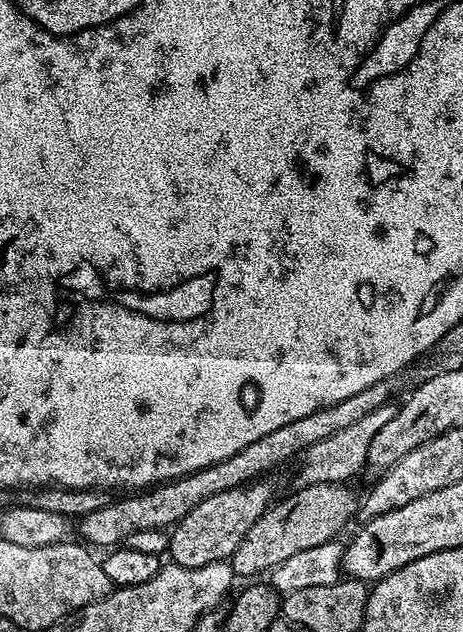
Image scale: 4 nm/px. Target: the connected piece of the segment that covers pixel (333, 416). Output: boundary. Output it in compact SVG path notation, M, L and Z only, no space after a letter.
M393 379L381 380L368 390L360 390L360 394L352 394L352 398L344 398L344 402L336 402L327 408L316 410L316 414L308 414L308 418L296 418L296 422L288 422L288 426L280 426L280 430L272 430L272 434L264 434L252 446L244 446L232 458L224 458L224 462L216 462L204 470L193 472L188 476L182 476L179 480L169 481L163 485L157 485L143 492L128 494L126 498L112 500L104 507L97 508L86 516L81 517L80 530L82 537L93 547L114 548L122 543L131 534L139 530L167 529L178 523L180 518L188 514L189 510L204 502L206 498L214 494L224 494L224 490L240 488L243 484L257 481L265 472L278 468L294 456L297 457L303 450L311 448L316 442L322 442L324 438L332 438L339 430L345 430L354 425L359 418L372 414L380 406L391 403L390 395L394 392Z

